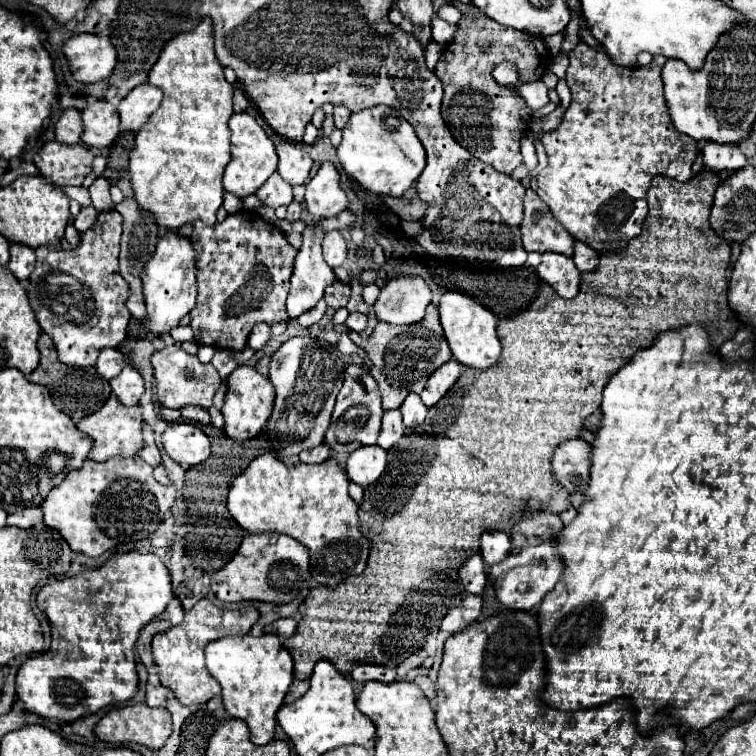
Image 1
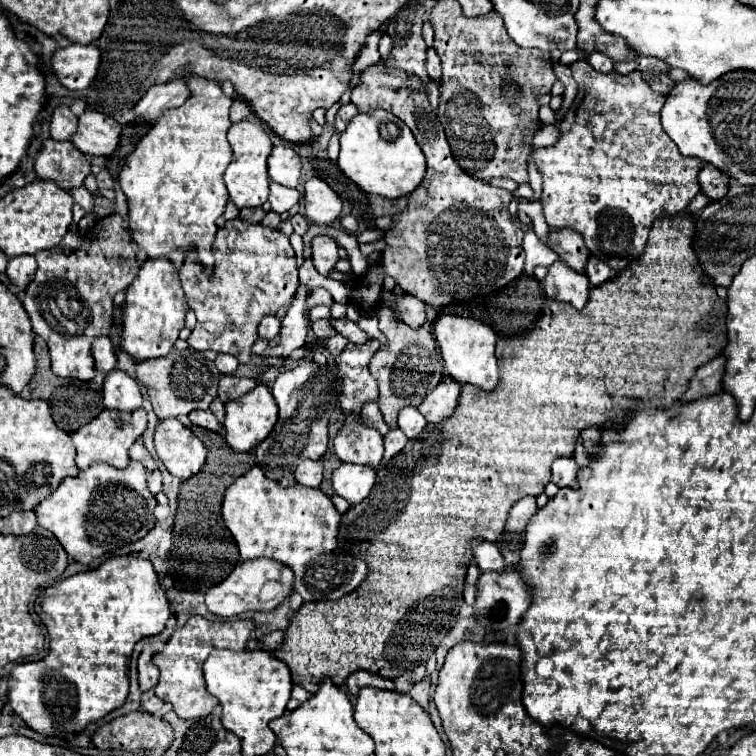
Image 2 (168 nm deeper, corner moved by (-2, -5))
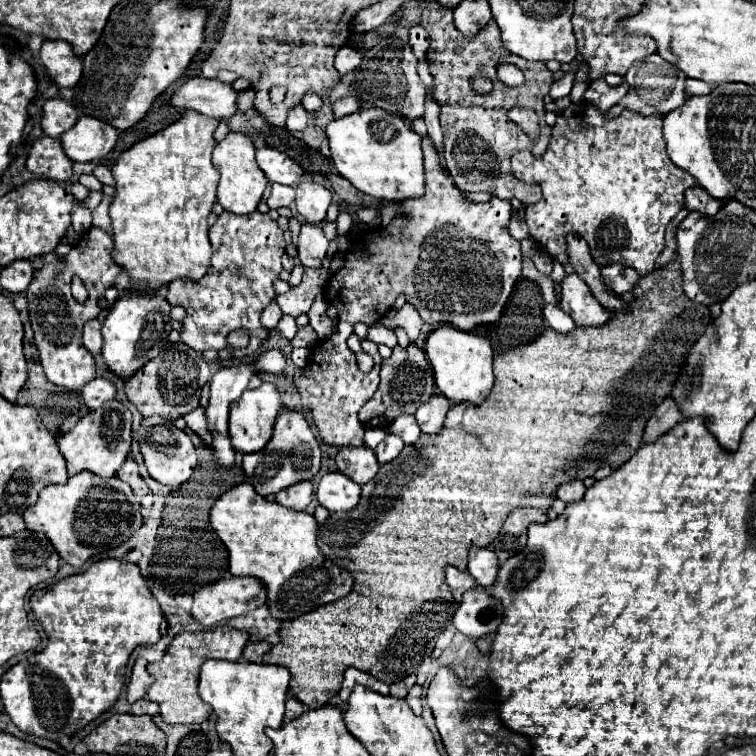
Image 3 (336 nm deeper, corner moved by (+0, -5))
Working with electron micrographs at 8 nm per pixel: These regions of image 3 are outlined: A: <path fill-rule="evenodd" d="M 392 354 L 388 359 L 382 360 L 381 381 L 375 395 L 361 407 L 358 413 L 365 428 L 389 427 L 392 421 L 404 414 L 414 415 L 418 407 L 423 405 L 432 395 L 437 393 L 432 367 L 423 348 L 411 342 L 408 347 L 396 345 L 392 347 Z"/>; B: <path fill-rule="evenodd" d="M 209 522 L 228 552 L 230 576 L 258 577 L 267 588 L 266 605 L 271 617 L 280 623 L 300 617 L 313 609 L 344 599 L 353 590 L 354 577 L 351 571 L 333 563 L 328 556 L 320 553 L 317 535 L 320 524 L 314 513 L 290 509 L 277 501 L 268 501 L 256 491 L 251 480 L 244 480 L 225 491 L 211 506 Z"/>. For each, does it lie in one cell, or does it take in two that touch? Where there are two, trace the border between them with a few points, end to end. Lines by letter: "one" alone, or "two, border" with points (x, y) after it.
A: one
B: one

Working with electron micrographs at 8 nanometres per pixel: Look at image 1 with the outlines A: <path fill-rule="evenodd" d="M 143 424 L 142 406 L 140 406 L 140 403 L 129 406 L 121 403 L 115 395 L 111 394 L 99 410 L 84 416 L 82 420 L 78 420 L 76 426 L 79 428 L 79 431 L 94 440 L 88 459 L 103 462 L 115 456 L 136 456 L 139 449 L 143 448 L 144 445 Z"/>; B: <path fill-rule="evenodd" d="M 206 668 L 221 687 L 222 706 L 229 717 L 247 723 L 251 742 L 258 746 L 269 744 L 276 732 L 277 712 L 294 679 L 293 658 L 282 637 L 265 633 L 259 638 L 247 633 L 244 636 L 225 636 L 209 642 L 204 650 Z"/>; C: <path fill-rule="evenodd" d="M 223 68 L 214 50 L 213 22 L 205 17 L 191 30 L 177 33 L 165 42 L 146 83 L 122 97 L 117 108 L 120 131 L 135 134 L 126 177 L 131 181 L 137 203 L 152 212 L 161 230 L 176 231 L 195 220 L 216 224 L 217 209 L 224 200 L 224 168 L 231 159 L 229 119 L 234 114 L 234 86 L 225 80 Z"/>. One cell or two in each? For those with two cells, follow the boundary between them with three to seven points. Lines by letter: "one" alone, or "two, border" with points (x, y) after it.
A: one
B: one
C: two, border (145, 83), (157, 87), (161, 91), (162, 96), (159, 105), (135, 134)

